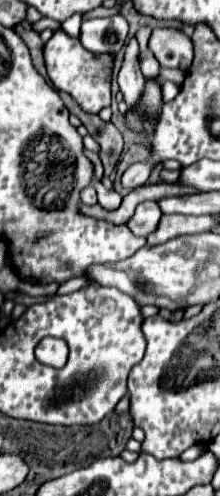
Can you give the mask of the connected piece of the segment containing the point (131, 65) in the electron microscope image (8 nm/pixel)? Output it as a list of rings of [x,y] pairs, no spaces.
[[[130,37],[130,41],[126,43],[124,61],[122,61],[122,67],[118,73],[118,85],[124,95],[124,101],[128,103],[128,109],[134,107],[134,103],[140,99],[142,87],[144,87],[144,75],[138,67],[138,41],[136,41],[136,37]]]

